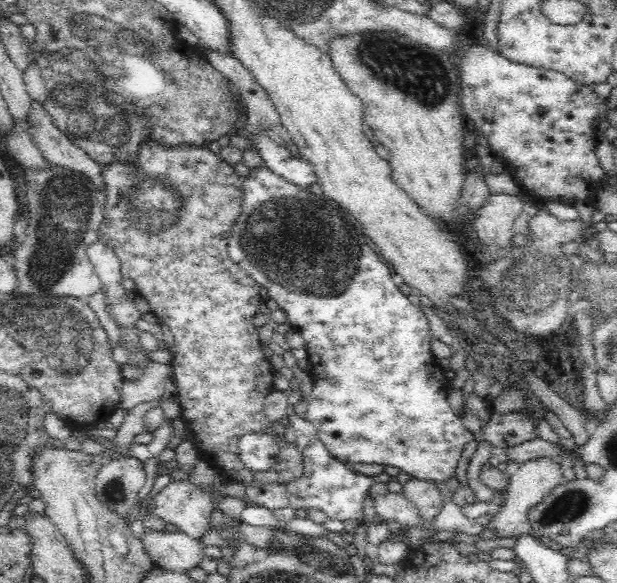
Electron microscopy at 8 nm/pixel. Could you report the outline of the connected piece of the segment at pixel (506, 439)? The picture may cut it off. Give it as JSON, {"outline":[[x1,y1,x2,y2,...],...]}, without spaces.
{"outline":[[492,414,486,428,482,428,478,434,473,434,478,442,488,440,495,451,514,447,514,444,525,443,538,437,536,427,526,416,518,414]]}

